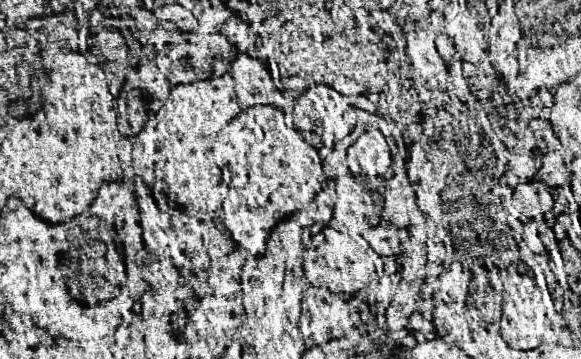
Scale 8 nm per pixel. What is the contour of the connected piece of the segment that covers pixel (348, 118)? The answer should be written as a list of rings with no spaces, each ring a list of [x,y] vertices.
[[[316,84],[312,88],[308,88],[302,96],[298,96],[286,110],[286,122],[296,132],[300,132],[306,138],[306,142],[312,144],[316,150],[344,140],[346,136],[352,134],[352,130],[356,126],[354,110],[348,104],[348,98],[340,92],[336,92],[334,88],[324,86],[324,84]]]

